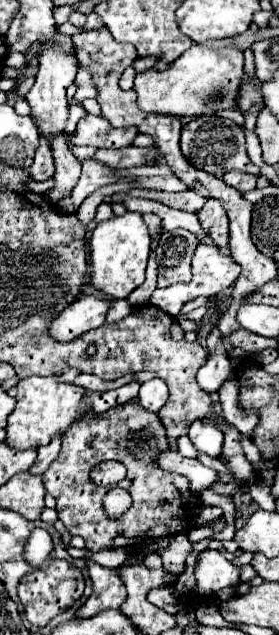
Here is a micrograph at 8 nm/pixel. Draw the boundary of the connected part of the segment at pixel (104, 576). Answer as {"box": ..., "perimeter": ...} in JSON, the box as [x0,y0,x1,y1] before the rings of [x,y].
{"box":[77,559,127,619],"perimeter":[[[85,559],[85,561],[93,581],[93,593],[87,599],[87,603],[79,609],[77,615],[81,619],[89,619],[91,615],[99,615],[99,611],[119,609],[123,605],[123,599],[127,599],[125,585],[121,583],[121,579],[111,569],[101,567],[91,559]]]}

